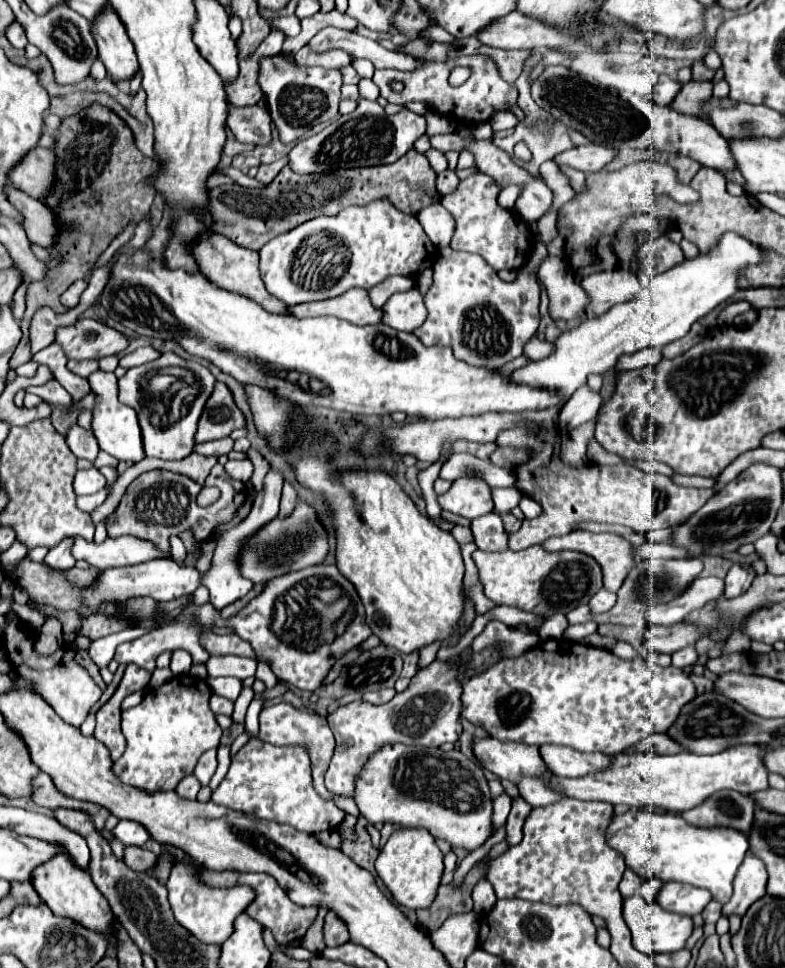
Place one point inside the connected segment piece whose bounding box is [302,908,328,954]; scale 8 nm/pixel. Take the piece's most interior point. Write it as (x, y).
(314, 941)

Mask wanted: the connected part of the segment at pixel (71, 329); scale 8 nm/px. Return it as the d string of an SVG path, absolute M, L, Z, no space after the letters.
M78 318L76 324L58 328L56 342L68 358L76 360L98 360L102 356L120 354L128 346L124 334L92 318Z

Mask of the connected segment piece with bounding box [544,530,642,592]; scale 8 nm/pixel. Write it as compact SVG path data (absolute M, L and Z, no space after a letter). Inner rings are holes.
M576 530L566 536L556 536L548 538L544 542L544 548L550 552L562 552L562 550L578 550L602 566L604 572L604 588L610 592L618 592L622 586L622 580L626 580L626 572L642 560L636 552L634 546L620 534L612 532L586 532L586 530ZM630 556L634 556L634 564L630 564Z

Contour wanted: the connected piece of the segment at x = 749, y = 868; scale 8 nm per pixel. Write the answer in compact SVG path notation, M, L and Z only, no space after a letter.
M748 852L734 880L734 896L722 908L722 912L726 916L734 912L742 916L752 902L756 902L766 894L766 882L768 882L766 864L762 864L762 860L758 860L756 856L752 856L752 852Z

